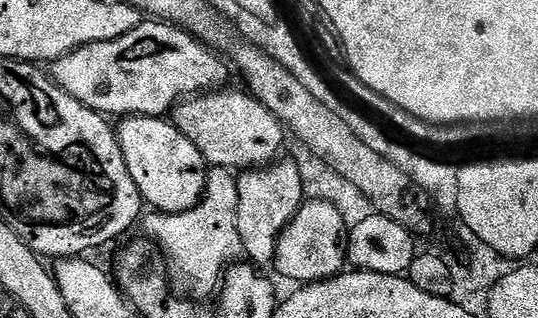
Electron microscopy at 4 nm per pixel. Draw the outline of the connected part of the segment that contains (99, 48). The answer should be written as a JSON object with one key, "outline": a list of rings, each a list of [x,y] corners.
{"outline":[[[146,19],[135,24],[128,35],[104,43],[92,43],[72,51],[53,62],[52,80],[72,99],[76,99],[92,113],[101,113],[107,118],[125,119],[127,117],[160,117],[165,118],[183,99],[201,95],[207,91],[218,91],[232,77],[232,69],[217,57],[211,46],[201,42],[192,34],[177,25],[157,19]]]}

